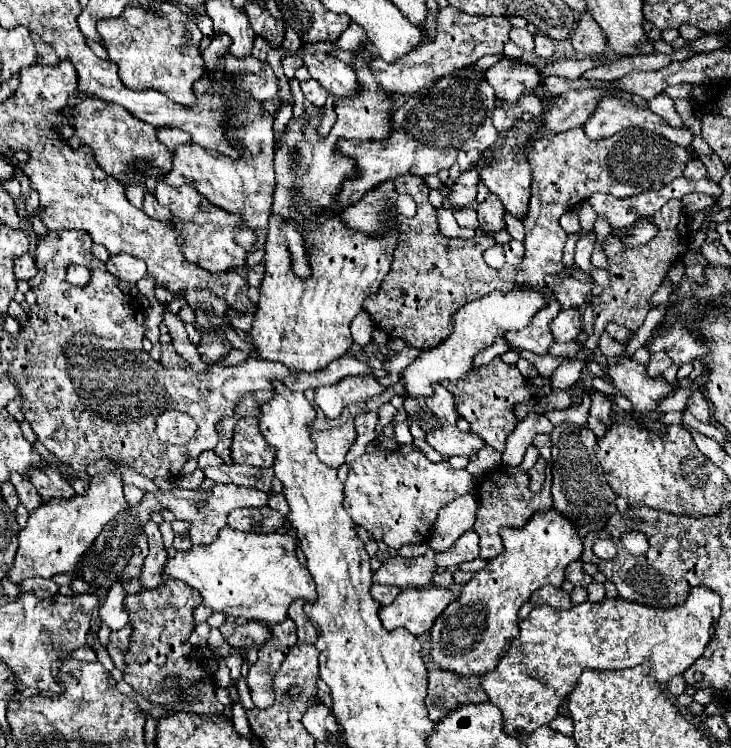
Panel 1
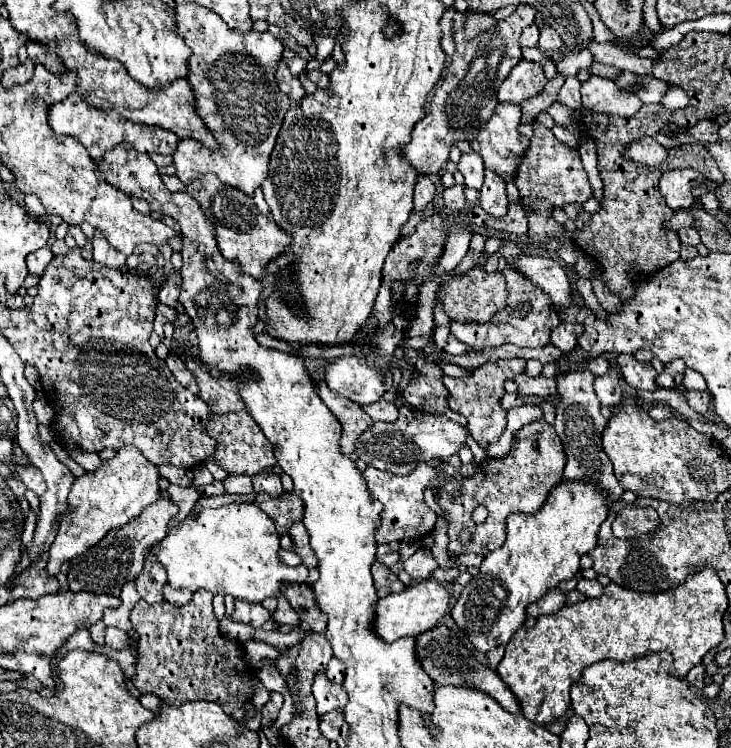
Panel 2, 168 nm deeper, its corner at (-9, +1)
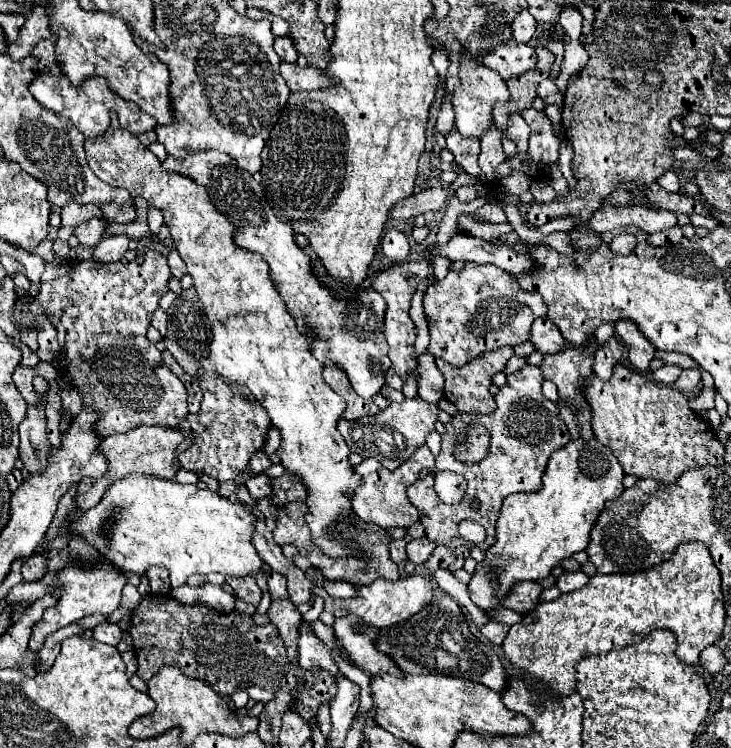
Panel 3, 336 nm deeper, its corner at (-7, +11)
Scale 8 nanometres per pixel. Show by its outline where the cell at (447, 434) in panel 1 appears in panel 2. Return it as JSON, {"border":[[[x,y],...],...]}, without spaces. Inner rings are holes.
{"border":[[[401,407],[395,423],[375,423],[359,437],[355,455],[375,469],[407,475],[409,469],[417,467],[421,461],[431,461],[435,457],[449,459],[451,455],[457,455],[459,449],[467,447],[467,437],[467,429],[445,415],[425,415],[419,411],[413,413],[407,407]]]}

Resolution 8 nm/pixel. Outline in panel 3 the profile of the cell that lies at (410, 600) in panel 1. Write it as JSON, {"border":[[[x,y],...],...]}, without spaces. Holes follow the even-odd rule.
{"border":[[[411,575],[395,583],[385,579],[375,579],[373,583],[359,585],[355,589],[357,589],[357,595],[353,599],[341,599],[341,601],[331,597],[323,587],[317,587],[317,585],[313,587],[313,595],[325,599],[325,611],[339,615],[339,609],[341,609],[341,615],[357,615],[369,627],[391,627],[399,621],[405,621],[407,617],[413,617],[415,613],[419,613],[419,609],[423,609],[423,605],[427,605],[433,597],[433,585],[423,575]]]}

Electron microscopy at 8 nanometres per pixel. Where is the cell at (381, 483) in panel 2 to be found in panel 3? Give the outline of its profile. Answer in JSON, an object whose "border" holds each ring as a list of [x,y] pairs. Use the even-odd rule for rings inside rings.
{"border":[[[421,445],[407,463],[403,463],[401,467],[397,467],[395,471],[387,471],[377,459],[363,459],[359,465],[353,467],[355,473],[361,477],[361,485],[359,489],[355,489],[355,495],[351,497],[351,505],[353,511],[363,519],[363,521],[371,521],[381,525],[383,529],[390,527],[401,527],[407,529],[413,523],[419,521],[419,513],[415,511],[415,507],[409,503],[405,489],[407,485],[411,485],[417,477],[419,471],[427,469],[429,471],[429,447]]]}

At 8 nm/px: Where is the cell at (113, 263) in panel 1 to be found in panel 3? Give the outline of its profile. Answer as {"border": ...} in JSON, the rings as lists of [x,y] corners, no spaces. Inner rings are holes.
{"border":[[[89,219],[89,221],[83,221],[83,223],[79,223],[75,229],[73,229],[73,233],[75,233],[75,237],[79,239],[79,243],[83,243],[83,245],[97,245],[99,241],[101,241],[101,237],[103,237],[103,231],[105,231],[105,227],[107,227],[109,223],[105,221],[105,219]]]}

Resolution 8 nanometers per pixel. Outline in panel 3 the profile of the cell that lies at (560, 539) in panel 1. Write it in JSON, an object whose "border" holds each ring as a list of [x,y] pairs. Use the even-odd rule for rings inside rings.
{"border":[[[575,439],[549,457],[543,487],[535,493],[513,493],[503,501],[497,519],[497,541],[485,551],[485,561],[477,565],[467,585],[471,601],[489,611],[501,607],[501,599],[517,581],[539,581],[563,559],[583,551],[589,543],[591,525],[603,511],[605,501],[623,493],[623,467],[601,441]]]}

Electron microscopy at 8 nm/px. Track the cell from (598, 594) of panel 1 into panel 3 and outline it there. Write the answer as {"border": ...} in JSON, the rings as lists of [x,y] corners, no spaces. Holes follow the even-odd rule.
{"border":[[[565,571],[565,573],[561,573],[561,575],[557,577],[555,585],[557,585],[557,589],[559,589],[561,593],[567,593],[567,591],[575,591],[575,589],[587,585],[587,581],[589,581],[589,577],[587,577],[585,573],[581,573],[581,571],[573,571],[573,573]]]}

